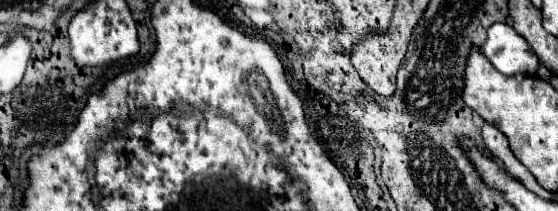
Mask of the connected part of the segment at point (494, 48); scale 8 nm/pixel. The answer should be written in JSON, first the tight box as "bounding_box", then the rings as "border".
{"bounding_box":[480,24,540,76],"border":[[[496,24],[488,28],[488,38],[480,52],[490,60],[490,64],[506,74],[536,76],[540,60],[532,54],[528,42],[508,24]]]}

